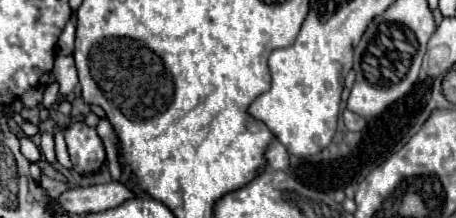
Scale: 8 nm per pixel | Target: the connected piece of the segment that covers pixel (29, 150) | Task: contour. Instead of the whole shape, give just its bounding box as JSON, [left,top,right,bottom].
[19,136,41,163]

